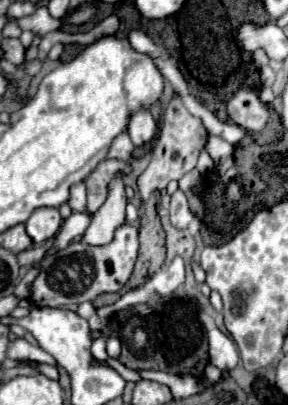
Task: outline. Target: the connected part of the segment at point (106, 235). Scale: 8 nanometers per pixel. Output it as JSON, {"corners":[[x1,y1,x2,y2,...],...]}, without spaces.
{"corners":[[116,176,110,184,108,200,91,216,93,218,84,234,84,241,94,246,110,244,116,228,126,222,126,202,128,198,124,194,122,176]]}

